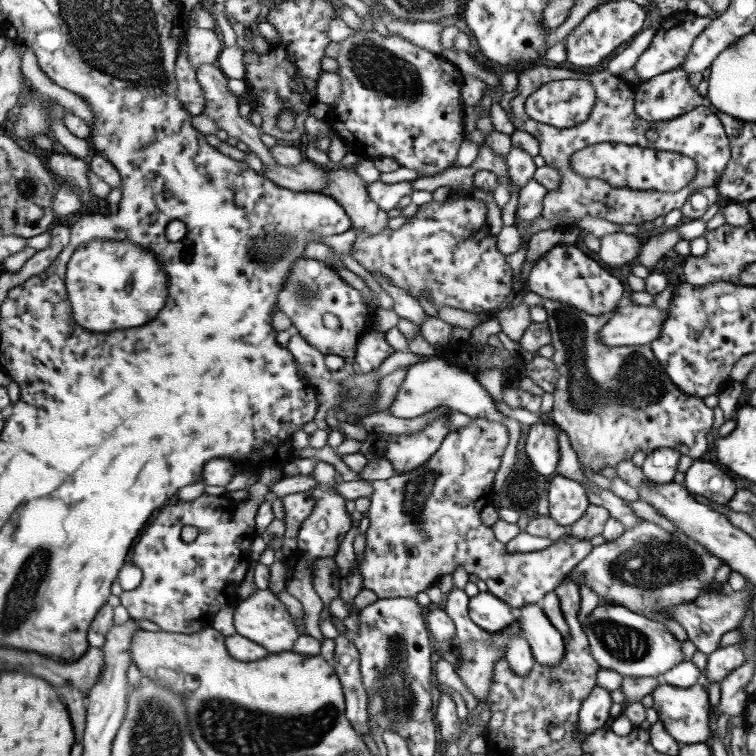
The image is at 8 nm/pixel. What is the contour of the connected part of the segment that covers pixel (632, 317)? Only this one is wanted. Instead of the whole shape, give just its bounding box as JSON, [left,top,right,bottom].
[599,306,667,348]

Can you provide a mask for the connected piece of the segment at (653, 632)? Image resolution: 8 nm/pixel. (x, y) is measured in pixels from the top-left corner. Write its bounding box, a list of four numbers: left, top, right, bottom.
[583,604,683,678]

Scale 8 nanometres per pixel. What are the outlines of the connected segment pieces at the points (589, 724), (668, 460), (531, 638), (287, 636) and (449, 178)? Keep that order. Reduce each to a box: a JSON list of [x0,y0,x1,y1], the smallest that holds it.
[[577,686,611,740],[641,448,679,484],[515,604,565,670],[235,588,301,654],[413,144,519,226]]

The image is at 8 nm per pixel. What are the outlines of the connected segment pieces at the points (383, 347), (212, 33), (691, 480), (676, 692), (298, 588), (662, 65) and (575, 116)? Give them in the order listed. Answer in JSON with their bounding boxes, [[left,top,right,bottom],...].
[[353,330,395,374],[185,26,223,70],[685,458,737,508],[651,684,713,744],[287,558,325,640],[635,12,713,82],[525,80,595,130]]

